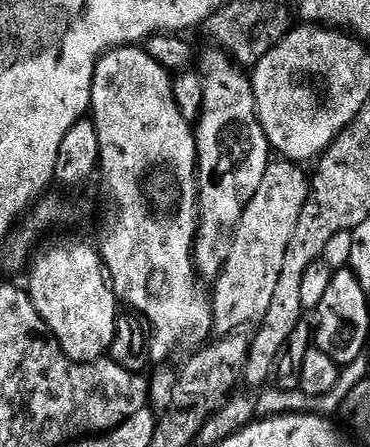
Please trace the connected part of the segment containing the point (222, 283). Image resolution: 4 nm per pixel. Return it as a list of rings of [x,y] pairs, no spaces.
[[[282,158],[276,161],[276,164],[275,161],[268,163],[265,178],[261,178],[261,186],[257,186],[255,197],[245,206],[230,237],[224,268],[213,281],[215,305],[212,308],[210,305],[209,312],[210,315],[211,312],[215,315],[220,333],[223,334],[242,329],[242,324],[253,319],[255,311],[257,316],[261,305],[270,297],[279,277],[289,238],[295,229],[303,203],[307,200],[308,173],[303,173],[298,163]]]

